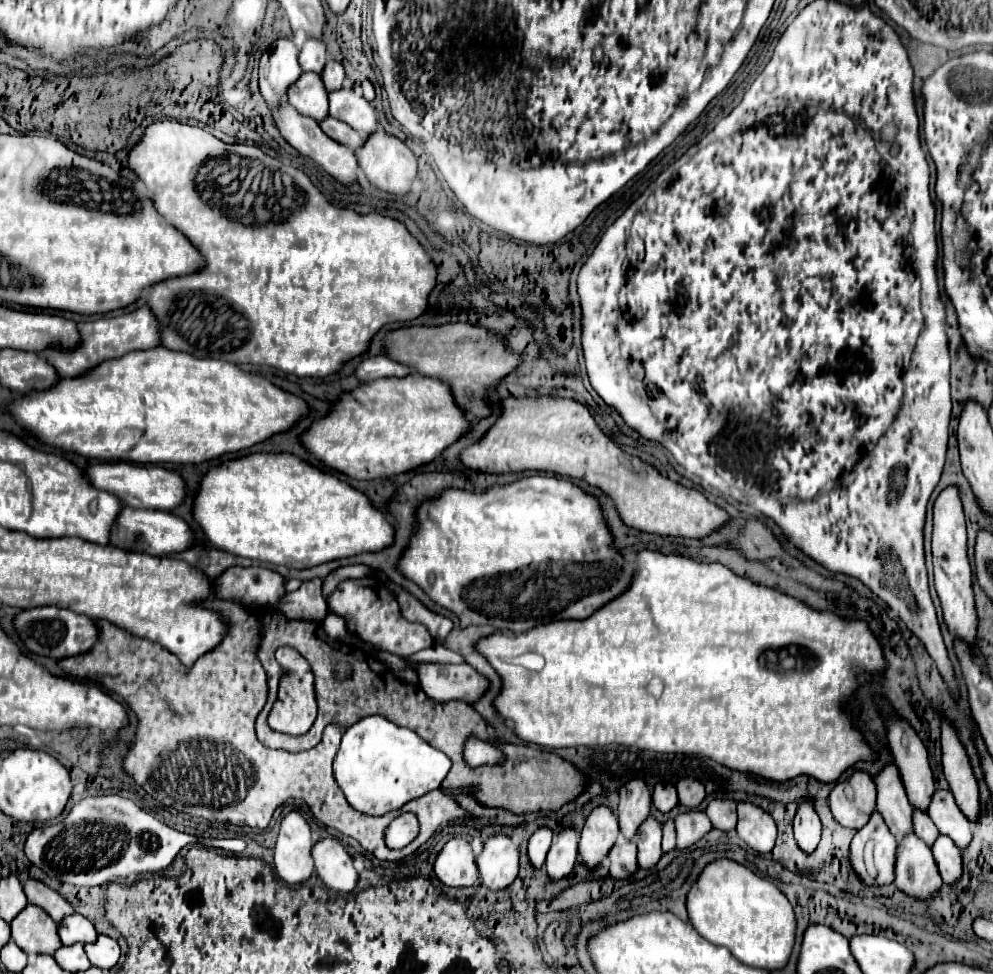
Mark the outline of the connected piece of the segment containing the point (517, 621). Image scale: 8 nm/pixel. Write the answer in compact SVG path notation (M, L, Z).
M548 475L522 477L508 485L496 485L492 489L488 489L486 493L468 493L468 491L460 491L460 489L446 489L440 497L426 501L418 511L418 531L412 537L410 547L404 551L398 567L408 579L418 583L430 595L432 601L436 601L442 607L452 609L462 619L462 627L492 625L496 629L506 629L512 633L524 633L524 631L530 631L532 627L552 623L552 621L588 619L592 613L602 609L606 603L620 597L630 587L630 583L636 575L636 565L626 563L626 559L614 547L614 535L602 515L602 507L600 507L600 501L596 499L596 495L586 493L582 487L574 485L568 479L556 479L556 477L548 477Z

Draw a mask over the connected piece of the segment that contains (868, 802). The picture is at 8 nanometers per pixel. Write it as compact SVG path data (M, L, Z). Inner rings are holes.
M856 771L850 779L832 789L828 805L842 827L858 831L876 811L876 785L868 773Z

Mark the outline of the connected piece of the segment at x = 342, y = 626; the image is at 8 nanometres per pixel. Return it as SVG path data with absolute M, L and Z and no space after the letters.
M326 615L326 619L322 621L322 627L326 631L326 635L330 635L330 639L346 639L348 631L346 631L346 623L342 623L342 619L338 619L338 615Z

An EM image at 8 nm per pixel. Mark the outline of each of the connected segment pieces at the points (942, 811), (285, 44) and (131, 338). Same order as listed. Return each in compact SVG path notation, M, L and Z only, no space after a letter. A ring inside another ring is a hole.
M938 789L934 793L928 815L930 815L930 819L934 819L934 825L938 827L938 831L942 835L950 837L960 851L964 851L970 845L972 825L962 815L962 811L958 811L958 805L954 803L954 797L950 795L950 791Z
M280 37L268 51L260 57L260 93L268 107L274 111L282 99L286 99L286 87L302 75L298 65L298 47L288 37Z
M150 307L136 309L132 313L120 315L120 317L102 317L94 323L78 323L78 331L82 335L82 345L74 353L62 353L62 351L46 351L46 359L56 367L56 371L62 377L80 377L82 375L82 363L92 363L92 369L98 367L102 361L116 359L120 355L126 355L130 351L146 351L160 345L160 325L150 311Z

